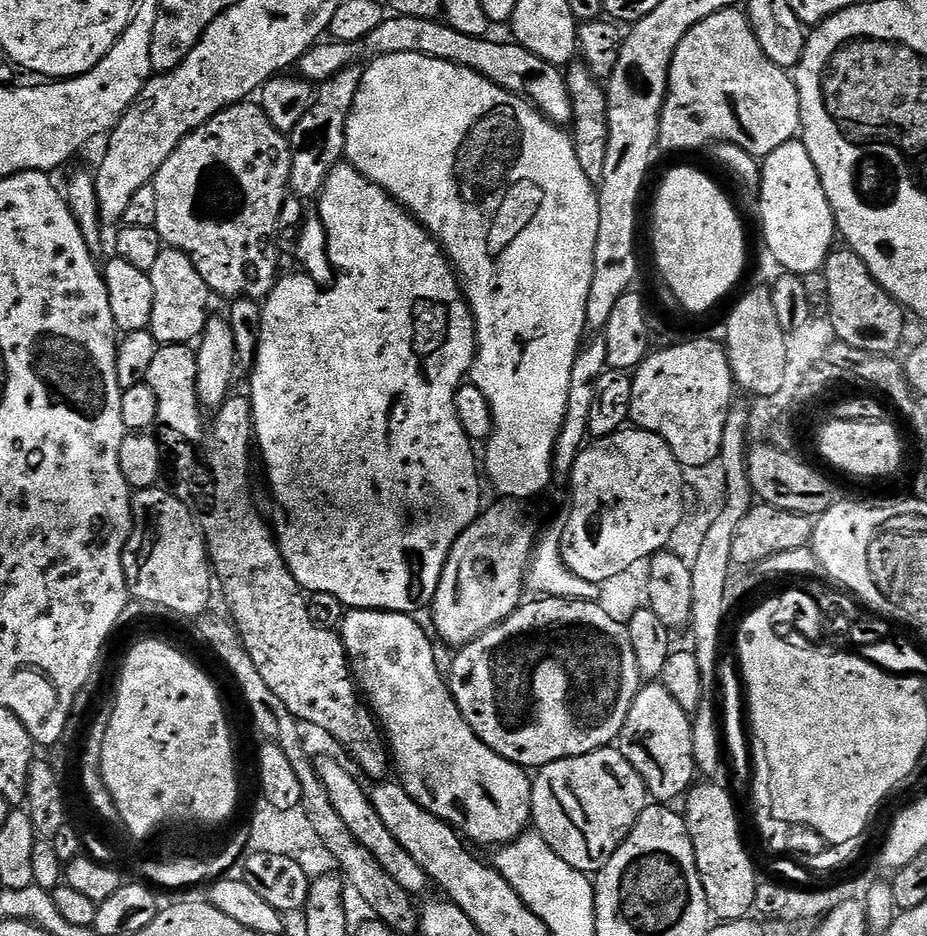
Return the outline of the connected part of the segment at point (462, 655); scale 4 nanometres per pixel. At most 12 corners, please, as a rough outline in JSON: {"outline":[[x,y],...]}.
{"outline":[[544,596],[463,645],[446,683],[525,770],[619,741],[627,627]]}

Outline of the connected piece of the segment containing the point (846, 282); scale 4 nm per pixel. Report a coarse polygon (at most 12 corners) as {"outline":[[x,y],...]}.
{"outline":[[851,250],[828,253],[837,341],[892,354],[905,309]]}

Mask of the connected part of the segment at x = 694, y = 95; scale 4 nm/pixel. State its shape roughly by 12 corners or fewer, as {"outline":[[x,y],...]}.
{"outline":[[727,8],[682,38],[663,151],[769,156],[797,139],[795,79]]}

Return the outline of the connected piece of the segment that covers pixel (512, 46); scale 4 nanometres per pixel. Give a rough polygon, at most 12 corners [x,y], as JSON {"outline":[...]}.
{"outline":[[392,14],[366,38],[313,44],[299,75],[319,86],[377,56],[473,68],[571,125],[564,72],[515,42]]}

